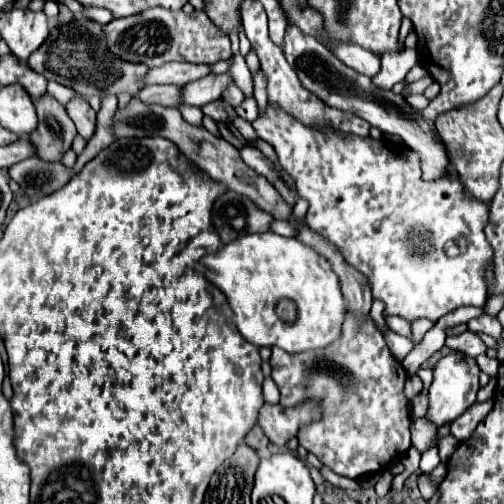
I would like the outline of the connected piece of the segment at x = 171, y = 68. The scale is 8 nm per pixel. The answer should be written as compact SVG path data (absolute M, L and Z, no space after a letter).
M169 62L165 66L149 70L145 76L145 84L177 84L185 86L189 82L195 82L197 78L203 78L211 72L209 64L187 64L187 62Z

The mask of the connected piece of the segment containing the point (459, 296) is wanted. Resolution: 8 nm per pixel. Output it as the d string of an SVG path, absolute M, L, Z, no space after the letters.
M271 102L267 104L265 114L261 114L251 124L253 124L257 136L261 140L269 142L275 148L277 160L279 160L281 168L293 178L299 198L305 198L309 202L309 208L307 208L307 214L305 214L305 224L315 234L319 234L321 238L325 238L327 242L331 242L343 254L343 258L345 258L345 262L349 266L353 266L355 270L359 270L361 274L365 274L365 278L369 278L369 286L373 290L373 298L385 302L385 312L383 312L385 318L389 318L389 316L401 316L407 322L415 322L419 318L427 318L431 322L437 322L441 316L445 316L447 312L451 312L451 310L455 310L459 306L485 306L485 302L487 302L487 288L485 288L485 278L483 276L485 276L485 266L493 260L493 248L489 246L489 242L485 238L485 232L483 232L483 228L487 224L489 210L485 208L487 206L485 202L479 202L479 200L471 198L465 192L463 182L459 180L459 176L457 176L455 170L447 170L445 178L423 182L421 180L421 160L407 146L389 142L385 138L375 140L371 136L361 138L361 136L345 134L345 132L335 130L331 126L321 126L321 128L319 126L305 126L303 122L299 122L297 118L293 118L289 112L281 110L279 106L275 106Z

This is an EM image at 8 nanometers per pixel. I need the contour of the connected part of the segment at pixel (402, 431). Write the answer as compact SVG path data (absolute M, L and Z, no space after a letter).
M347 314L343 336L325 350L289 354L275 346L269 364L281 392L281 406L289 408L309 398L321 400L323 420L303 426L297 438L335 474L347 478L377 474L399 450L403 454L411 448L409 400L403 394L407 372L393 358L371 318L359 322Z

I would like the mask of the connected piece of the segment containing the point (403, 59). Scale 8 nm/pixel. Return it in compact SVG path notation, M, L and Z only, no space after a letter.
M387 52L381 56L381 72L373 76L373 82L381 90L391 90L393 84L405 80L407 72L413 68L413 64L419 61L419 53L401 54L398 52Z

